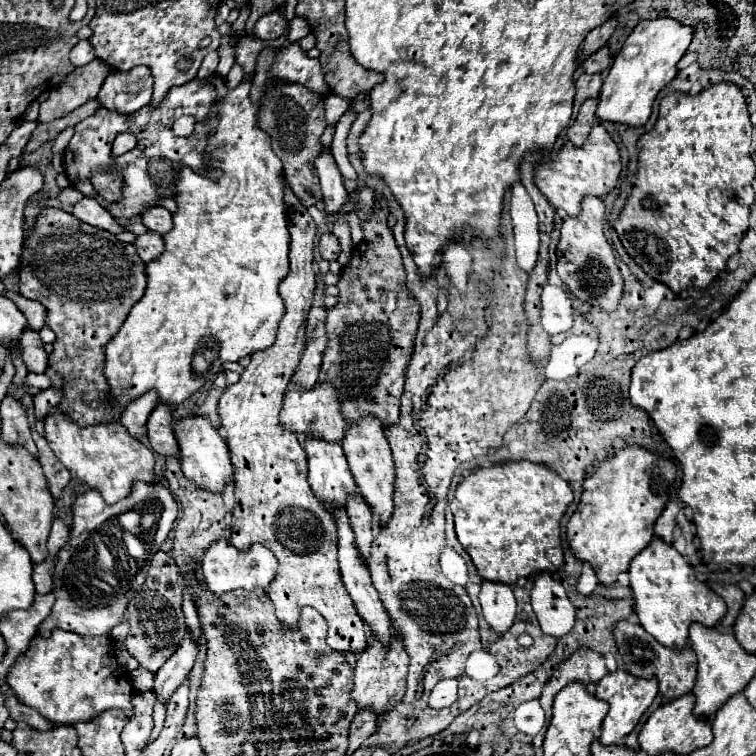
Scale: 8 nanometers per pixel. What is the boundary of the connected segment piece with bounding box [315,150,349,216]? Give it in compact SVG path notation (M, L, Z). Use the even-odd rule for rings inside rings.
M323 150L319 160L315 160L315 170L321 178L321 192L323 192L323 202L325 202L325 214L333 216L341 210L341 206L347 202L349 194L343 188L341 182L341 172L331 156Z

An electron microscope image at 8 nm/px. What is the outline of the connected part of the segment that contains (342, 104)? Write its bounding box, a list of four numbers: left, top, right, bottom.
[325,94,349,124]

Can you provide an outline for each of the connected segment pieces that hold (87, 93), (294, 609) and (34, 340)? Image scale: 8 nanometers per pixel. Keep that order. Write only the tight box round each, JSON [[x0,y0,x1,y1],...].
[[41,60,111,122],[219,186,367,652],[19,326,47,374]]

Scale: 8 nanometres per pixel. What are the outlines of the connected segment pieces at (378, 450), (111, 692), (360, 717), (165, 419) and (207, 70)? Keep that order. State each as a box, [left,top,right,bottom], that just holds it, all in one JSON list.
[[341,416,395,524],[7,630,133,724],[349,708,377,754],[147,404,179,456],[199,54,219,78]]

